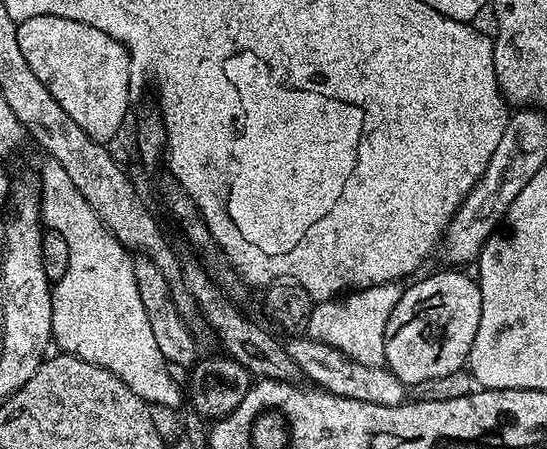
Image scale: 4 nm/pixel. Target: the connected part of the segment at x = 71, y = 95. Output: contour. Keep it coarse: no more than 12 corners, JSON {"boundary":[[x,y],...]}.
{"boundary":[[27,16],[32,74],[93,140],[130,108],[130,54],[63,16]]}

